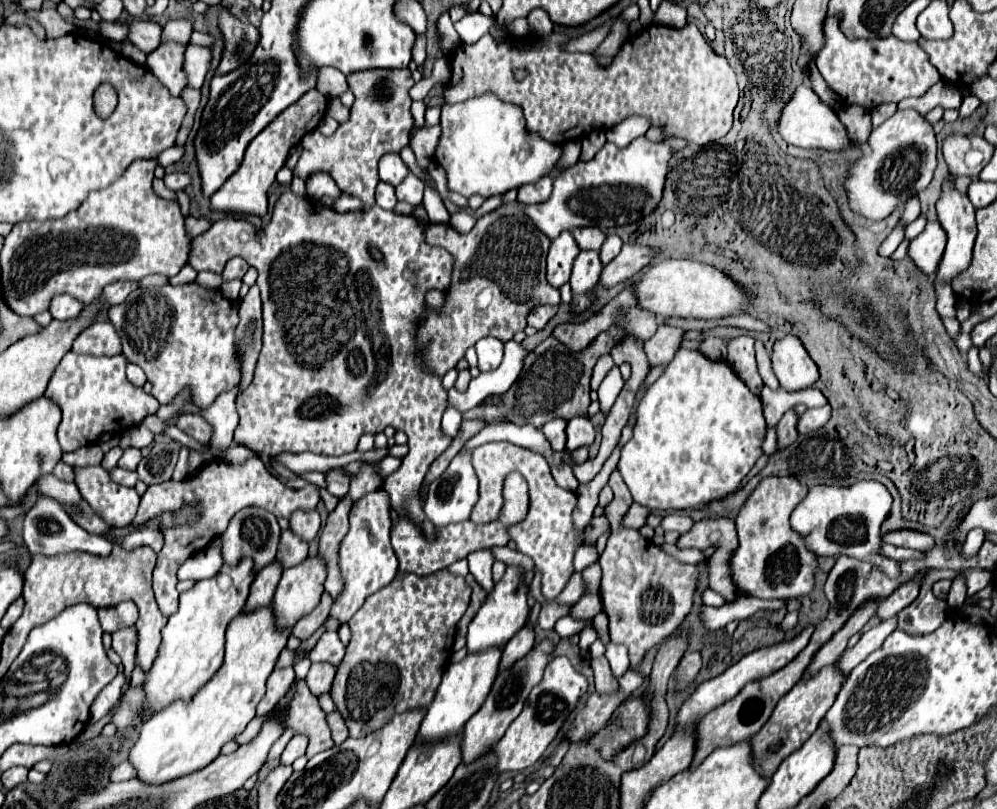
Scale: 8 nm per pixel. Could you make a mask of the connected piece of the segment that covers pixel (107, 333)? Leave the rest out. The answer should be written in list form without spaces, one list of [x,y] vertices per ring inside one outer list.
[[[95,321],[91,327],[87,327],[73,343],[73,353],[81,355],[119,355],[121,353],[121,339],[117,331],[113,331],[113,325],[109,321]]]

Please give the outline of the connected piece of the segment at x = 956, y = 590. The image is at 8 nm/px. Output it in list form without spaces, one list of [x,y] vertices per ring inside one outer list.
[[[955,579],[953,581],[953,587],[947,595],[947,603],[949,607],[961,607],[963,601],[967,597],[967,585],[965,585],[965,579]]]

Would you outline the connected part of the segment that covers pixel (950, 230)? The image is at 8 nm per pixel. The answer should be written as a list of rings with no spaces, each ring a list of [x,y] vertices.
[[[951,173],[945,177],[945,181],[941,185],[941,197],[937,201],[937,221],[941,223],[943,231],[947,233],[947,247],[945,247],[943,259],[937,269],[937,279],[953,281],[953,277],[959,271],[967,269],[967,263],[971,261],[971,247],[973,247],[973,241],[977,235],[977,227],[975,227],[975,209],[973,209],[971,201],[967,199],[967,195],[963,195],[955,189]]]

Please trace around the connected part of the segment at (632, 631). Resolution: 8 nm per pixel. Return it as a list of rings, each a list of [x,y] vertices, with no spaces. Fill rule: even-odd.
[[[619,471],[611,473],[609,485],[615,497],[605,507],[605,515],[611,523],[613,533],[599,557],[599,565],[603,571],[601,599],[603,611],[609,617],[611,641],[627,645],[631,665],[639,665],[647,649],[659,645],[689,615],[693,607],[693,595],[699,585],[699,569],[697,565],[677,561],[653,541],[645,539],[637,529],[623,527],[621,521],[627,515],[633,499]]]

